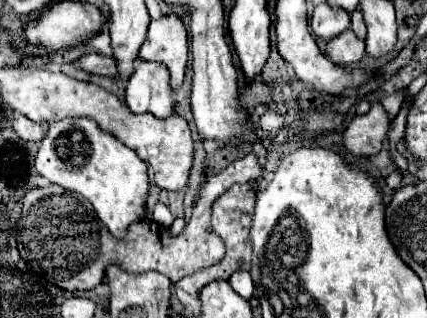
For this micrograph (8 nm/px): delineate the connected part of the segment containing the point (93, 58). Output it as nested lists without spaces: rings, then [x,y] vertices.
[[[97,53],[91,55],[83,55],[75,61],[77,69],[89,73],[89,75],[107,75],[107,77],[115,77],[117,75],[117,67],[113,57],[103,57]]]

